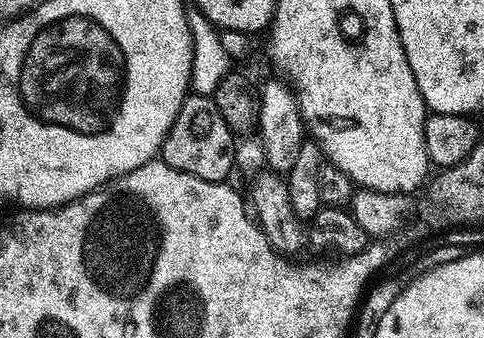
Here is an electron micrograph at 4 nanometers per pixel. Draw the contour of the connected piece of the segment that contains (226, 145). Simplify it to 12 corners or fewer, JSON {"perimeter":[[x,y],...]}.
{"perimeter":[[208,95],[185,97],[159,156],[224,183],[237,138]]}

